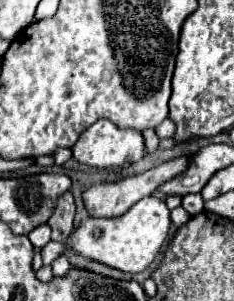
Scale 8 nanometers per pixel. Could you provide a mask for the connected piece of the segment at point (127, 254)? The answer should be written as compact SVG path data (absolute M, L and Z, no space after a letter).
M148 195L148 197L142 197L138 203L134 203L120 217L110 217L110 219L88 217L80 221L80 225L72 231L68 239L60 243L50 241L42 249L42 259L44 259L44 265L52 265L54 259L58 259L60 255L66 253L66 249L70 249L76 255L82 255L84 259L98 261L112 269L118 269L124 273L140 273L154 261L154 257L164 247L168 239L168 229L170 229L170 211L166 203L156 195Z

